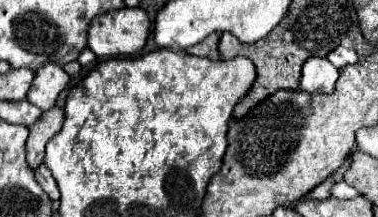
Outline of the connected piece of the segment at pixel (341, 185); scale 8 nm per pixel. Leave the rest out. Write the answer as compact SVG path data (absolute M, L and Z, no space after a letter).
M337 182L337 184L333 186L331 196L335 196L335 198L355 198L355 196L361 196L361 192L355 190L353 186L349 186L347 182Z

